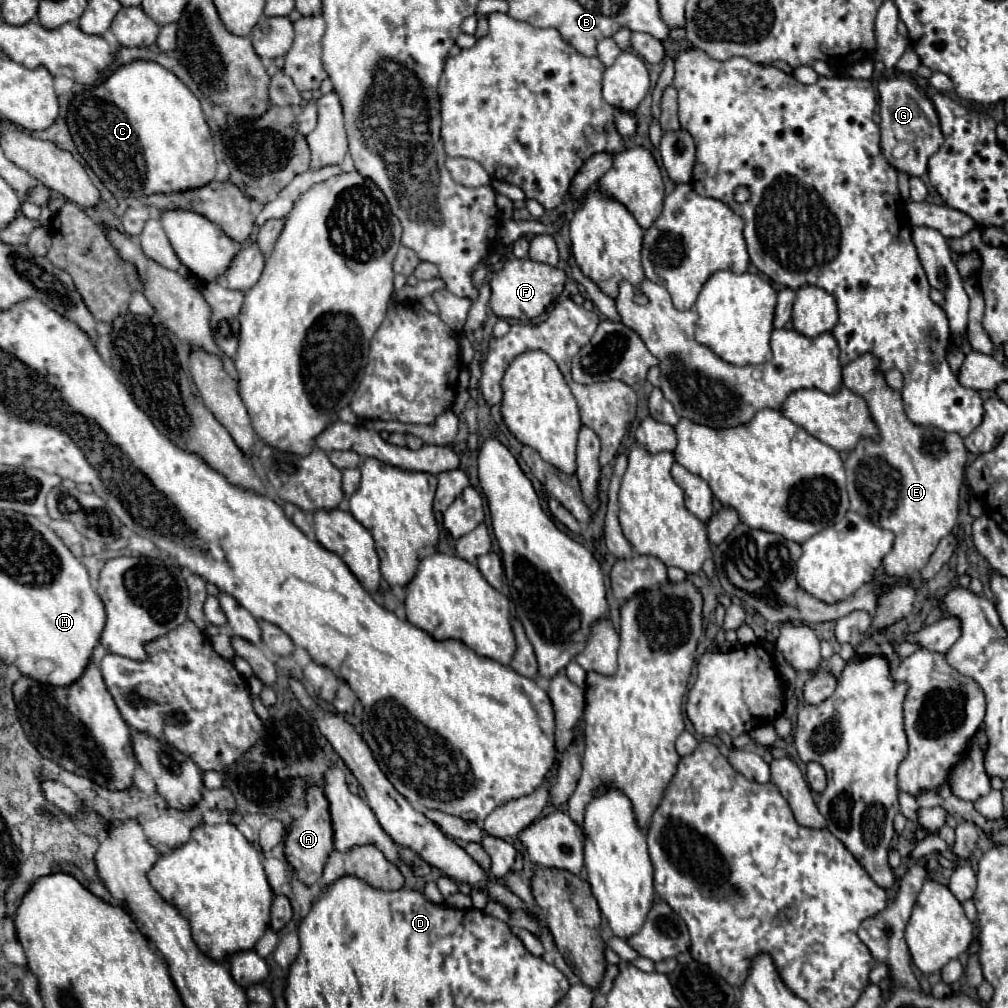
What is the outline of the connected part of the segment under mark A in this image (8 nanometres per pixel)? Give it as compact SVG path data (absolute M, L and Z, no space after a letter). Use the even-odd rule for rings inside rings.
M308 786L304 794L306 810L300 818L292 820L288 826L288 836L284 842L284 854L288 864L294 868L296 878L302 880L306 886L316 884L316 880L322 876L322 866L326 864L326 854L334 850L332 834L330 834L330 810L326 810L326 796L322 794L322 788Z

